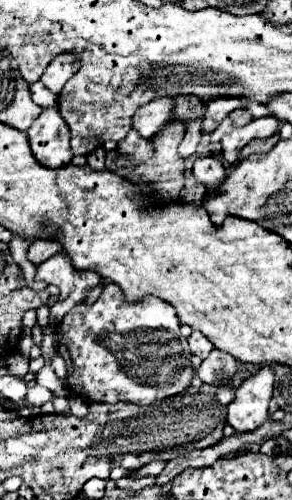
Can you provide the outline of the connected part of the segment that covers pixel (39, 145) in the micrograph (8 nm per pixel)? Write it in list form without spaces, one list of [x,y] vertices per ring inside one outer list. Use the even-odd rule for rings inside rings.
[[[45,107],[43,113],[27,131],[35,159],[45,167],[63,167],[71,163],[69,127],[55,107]]]

